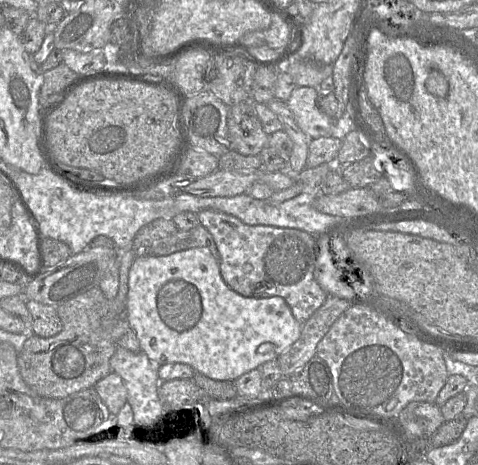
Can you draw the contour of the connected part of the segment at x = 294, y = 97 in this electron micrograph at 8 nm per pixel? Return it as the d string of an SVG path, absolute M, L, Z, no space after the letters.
M298 86L286 101L299 128L312 139L331 136L334 131L334 121L317 107L318 94L318 88Z

